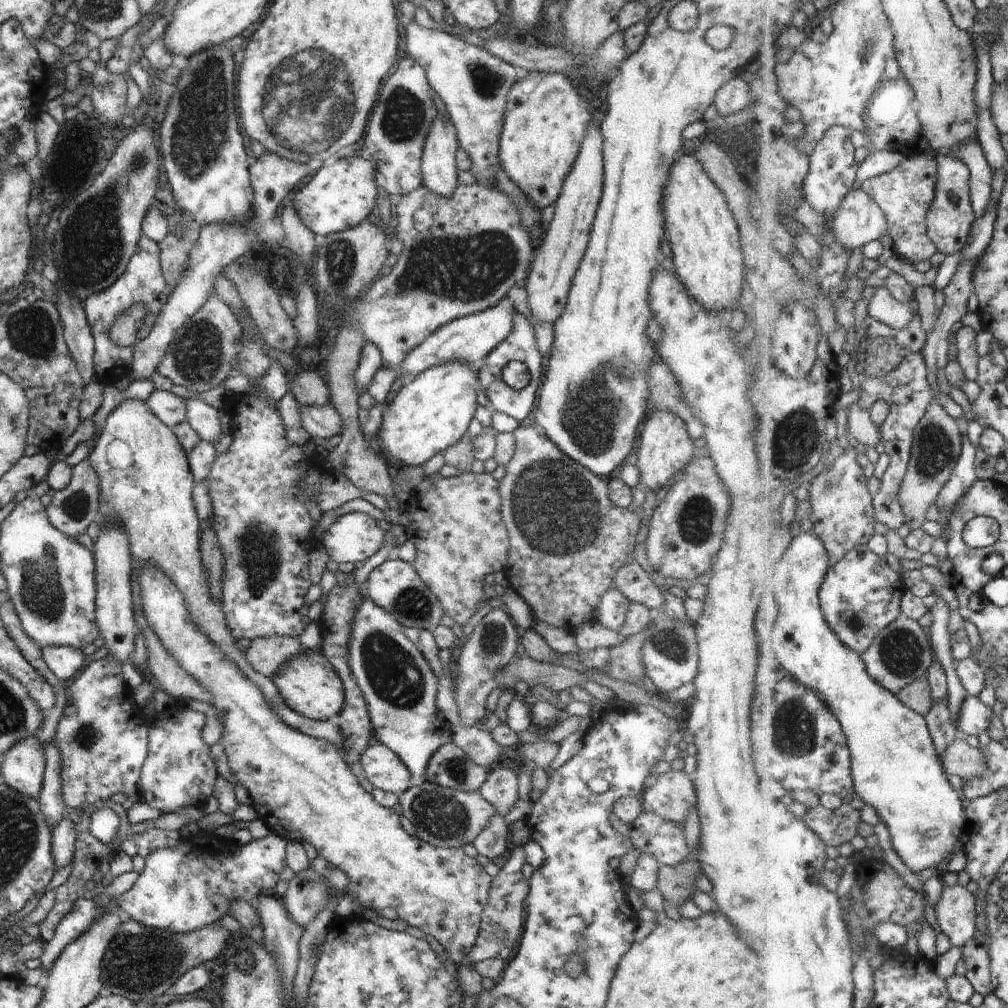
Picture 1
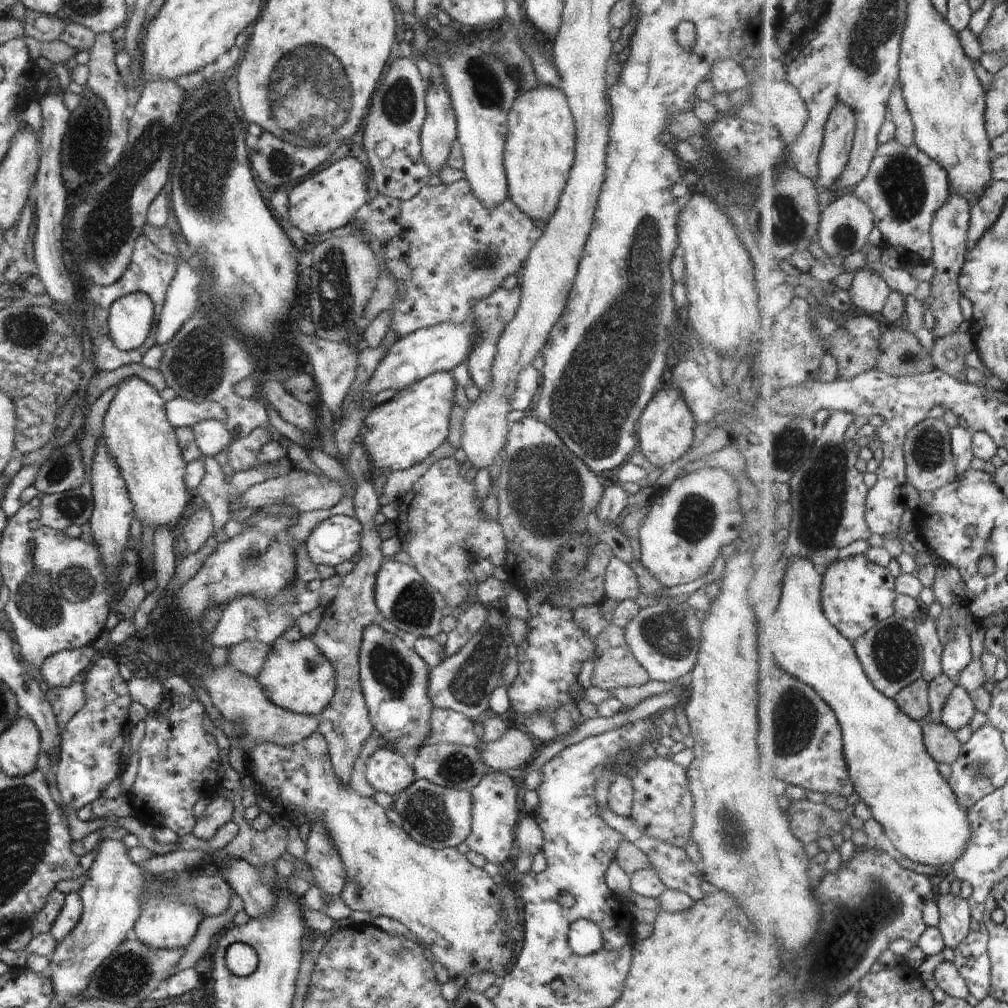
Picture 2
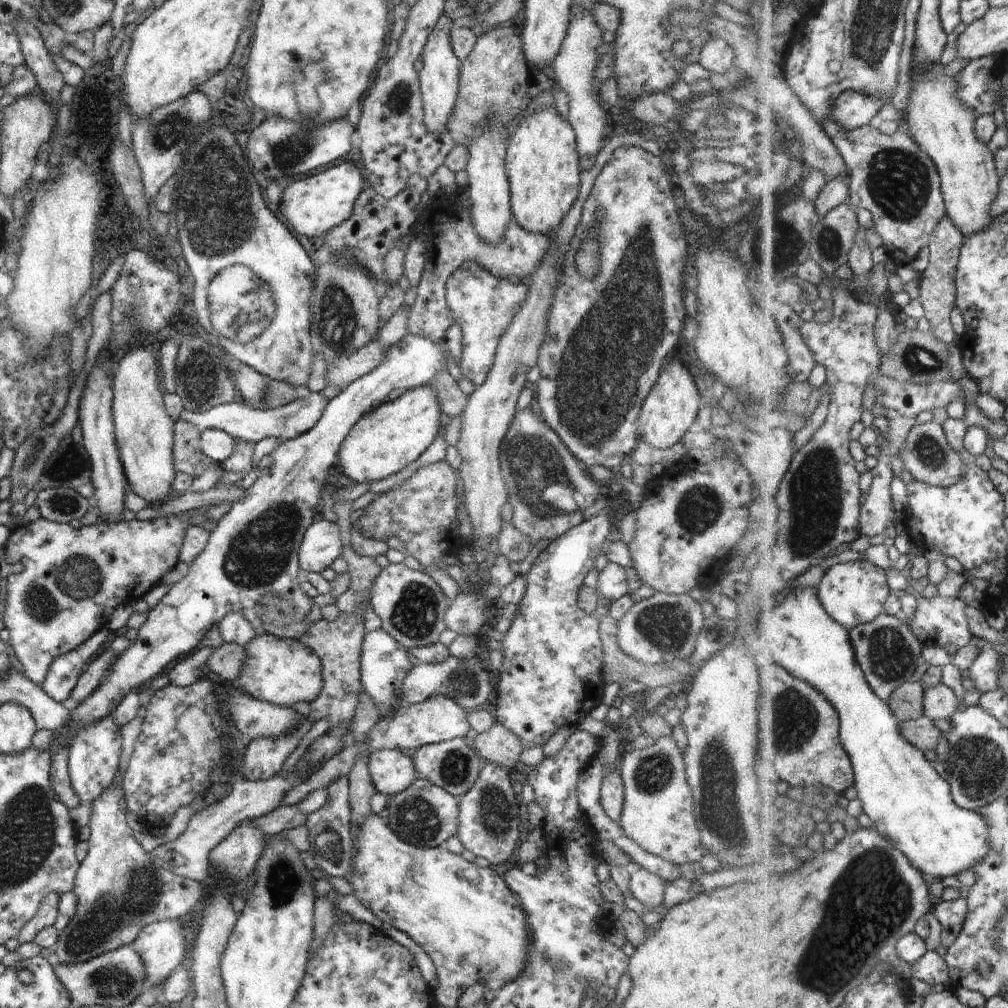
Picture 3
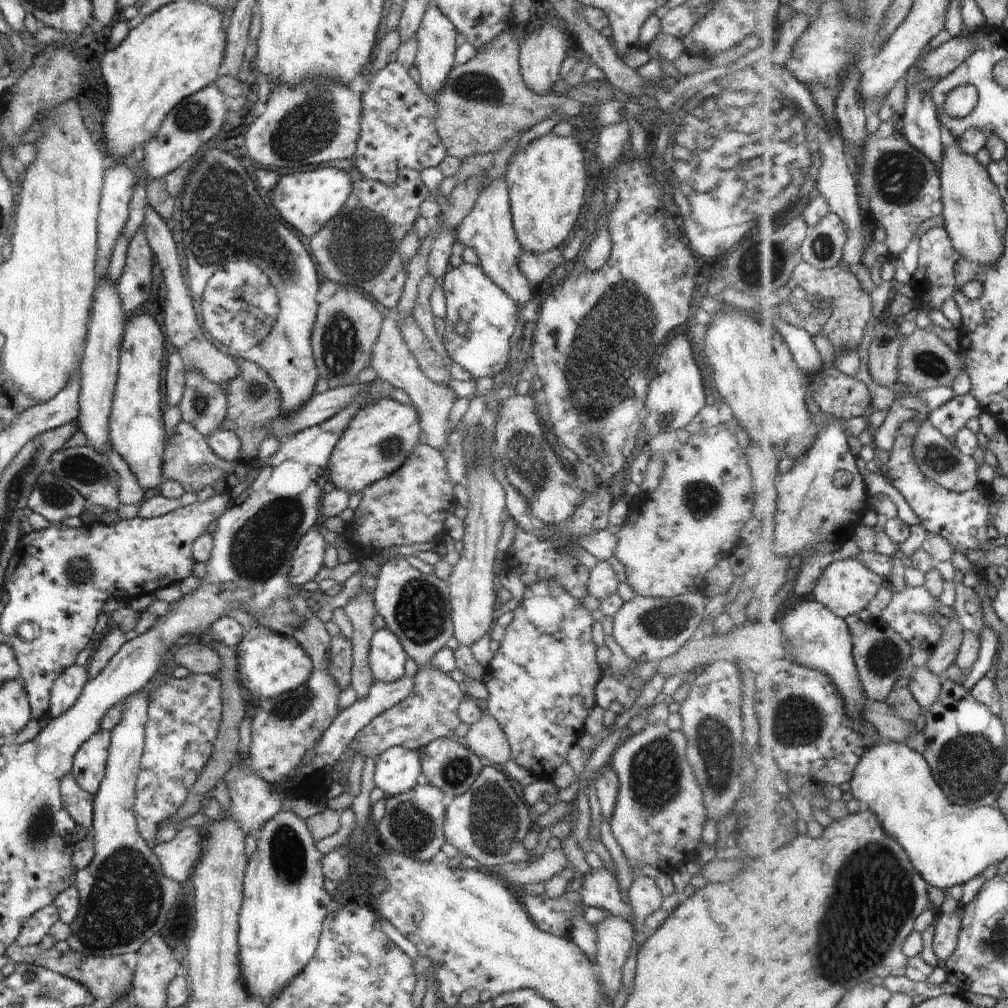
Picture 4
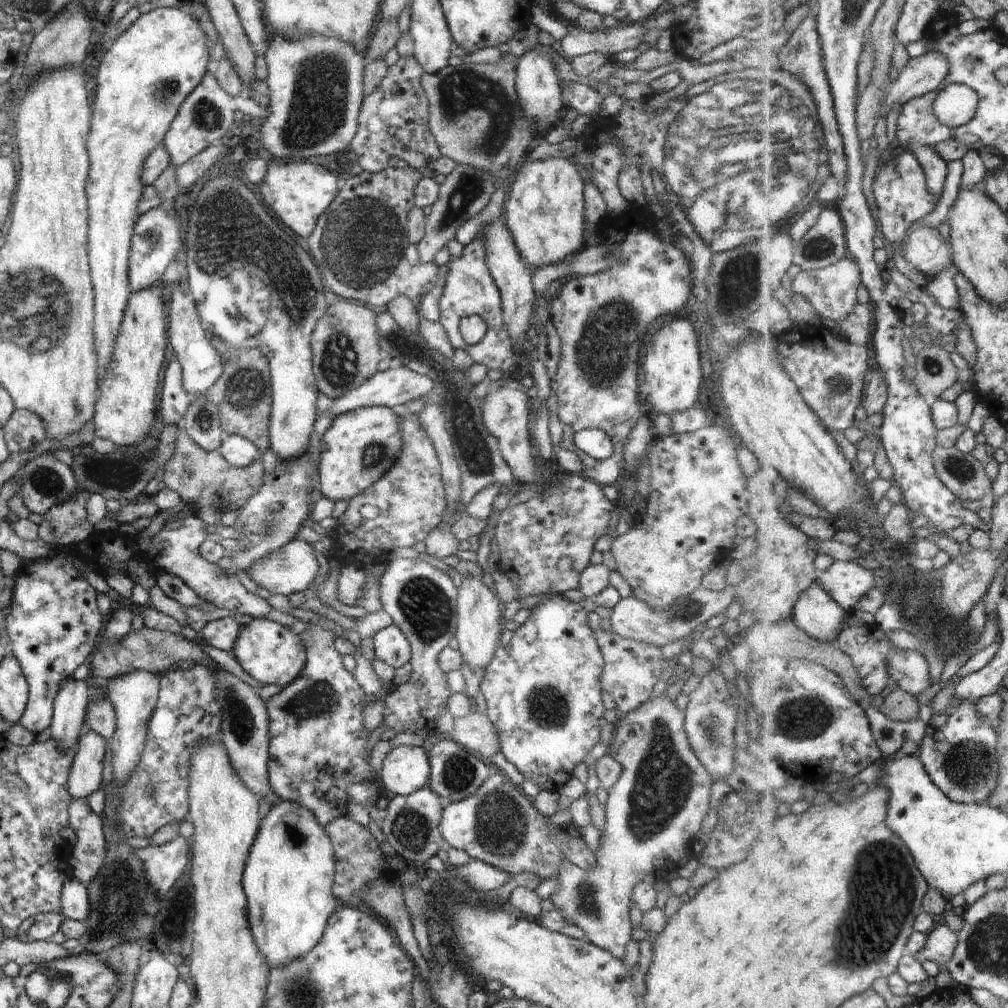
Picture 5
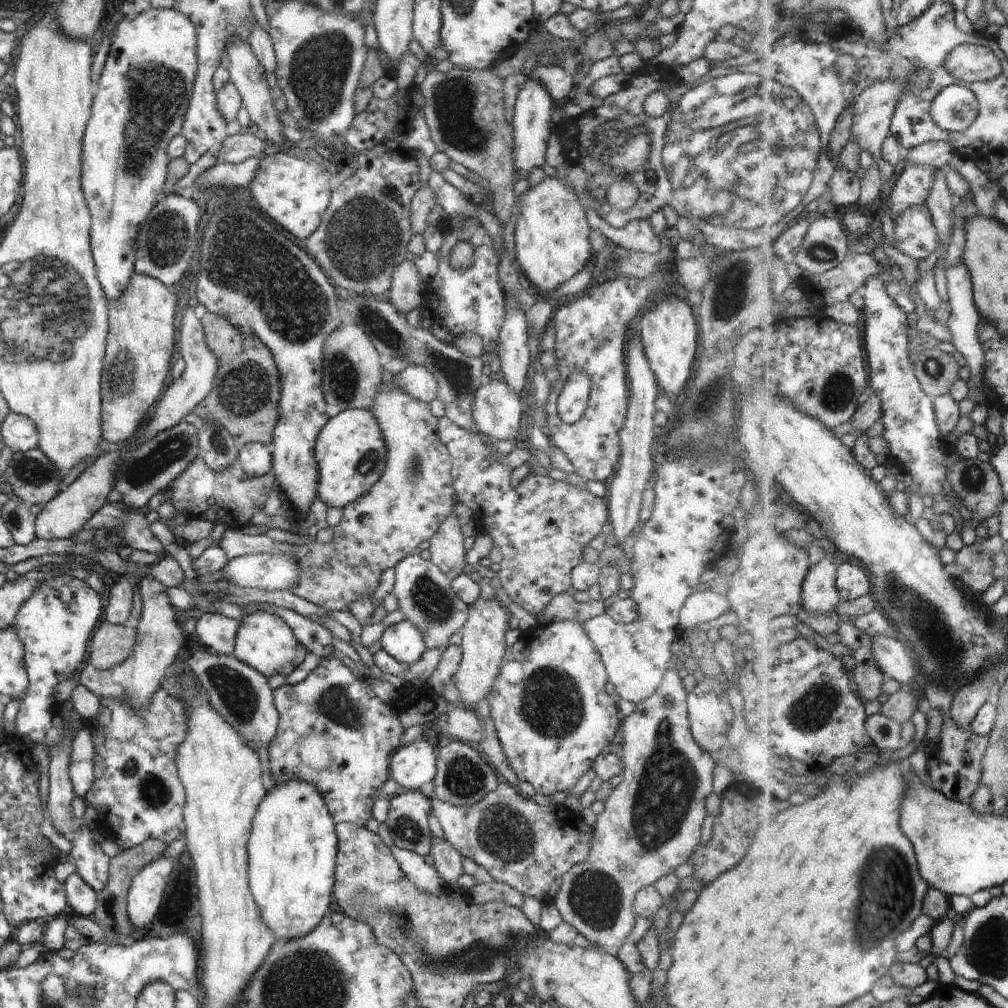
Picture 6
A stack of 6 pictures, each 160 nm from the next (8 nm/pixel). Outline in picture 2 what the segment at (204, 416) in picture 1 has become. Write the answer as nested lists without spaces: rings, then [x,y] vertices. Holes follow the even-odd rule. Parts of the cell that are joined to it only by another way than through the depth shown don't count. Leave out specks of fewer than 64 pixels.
[[[205,420],[192,427],[198,448],[205,457],[214,457],[218,452],[229,450],[234,440],[224,423],[217,420]]]

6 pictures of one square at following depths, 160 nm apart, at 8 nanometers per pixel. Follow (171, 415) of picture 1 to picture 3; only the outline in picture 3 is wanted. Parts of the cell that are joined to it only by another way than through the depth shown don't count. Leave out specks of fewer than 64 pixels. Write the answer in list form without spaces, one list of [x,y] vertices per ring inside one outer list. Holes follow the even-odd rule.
[[[319,392],[310,393],[308,397],[298,397],[292,402],[275,409],[255,409],[250,404],[238,399],[231,403],[212,407],[209,411],[203,413],[193,413],[184,409],[178,420],[192,423],[200,431],[220,429],[227,432],[236,444],[250,443],[255,445],[266,438],[274,437],[285,441],[308,432],[308,429],[311,429],[322,418],[328,401],[322,392]]]

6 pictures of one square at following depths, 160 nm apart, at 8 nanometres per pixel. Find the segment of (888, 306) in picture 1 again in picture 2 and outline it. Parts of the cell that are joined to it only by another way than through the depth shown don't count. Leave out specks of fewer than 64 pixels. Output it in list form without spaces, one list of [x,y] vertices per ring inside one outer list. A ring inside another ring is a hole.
[[[864,267],[856,272],[848,290],[854,307],[869,315],[880,312],[883,314],[892,291],[888,281],[878,271],[873,272],[870,267]]]

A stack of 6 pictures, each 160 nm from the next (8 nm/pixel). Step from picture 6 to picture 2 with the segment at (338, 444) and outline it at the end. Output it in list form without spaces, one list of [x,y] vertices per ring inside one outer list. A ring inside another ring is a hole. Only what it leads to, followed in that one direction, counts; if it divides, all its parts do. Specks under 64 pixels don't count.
[[[435,372],[412,386],[398,391],[397,394],[379,405],[374,404],[368,409],[366,416],[363,416],[362,426],[359,430],[358,441],[362,442],[370,462],[372,471],[378,473],[396,472],[406,470],[424,460],[433,450],[447,440],[450,430],[449,414],[454,406],[454,395],[456,386],[454,377],[449,372]]]

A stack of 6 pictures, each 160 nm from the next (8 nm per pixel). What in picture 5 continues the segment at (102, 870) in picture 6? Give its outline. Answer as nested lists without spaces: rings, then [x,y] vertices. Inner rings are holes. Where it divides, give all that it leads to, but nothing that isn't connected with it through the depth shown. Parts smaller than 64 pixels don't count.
[[[73,798],[68,814],[68,827],[76,838],[67,859],[70,874],[86,886],[100,872],[107,855],[108,842],[102,830],[104,818],[88,807],[86,798]]]

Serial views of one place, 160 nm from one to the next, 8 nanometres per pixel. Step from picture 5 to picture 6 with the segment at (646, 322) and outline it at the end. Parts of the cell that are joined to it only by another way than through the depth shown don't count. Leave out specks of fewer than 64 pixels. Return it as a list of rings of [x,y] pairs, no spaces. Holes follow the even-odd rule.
[[[660,268],[646,276],[646,278],[621,277],[614,282],[608,284],[598,284],[596,288],[586,288],[579,295],[567,298],[566,304],[562,304],[558,310],[554,310],[554,336],[556,336],[556,344],[554,344],[554,354],[558,359],[556,368],[560,375],[558,379],[552,383],[551,392],[548,396],[548,402],[545,407],[547,412],[547,425],[544,427],[545,433],[548,434],[550,442],[559,448],[566,458],[574,466],[574,473],[586,481],[599,481],[608,483],[615,474],[615,470],[619,466],[621,454],[620,430],[625,426],[627,420],[627,400],[629,399],[629,385],[626,369],[626,345],[628,339],[626,332],[629,328],[630,321],[642,312],[646,307],[650,308],[657,298],[666,295],[665,289],[669,290],[671,282],[671,274],[667,270],[664,274],[660,272]],[[576,370],[584,370],[590,378],[591,388],[587,401],[584,416],[576,422],[576,424],[564,424],[560,420],[557,412],[557,400],[566,384],[566,380],[570,378],[572,372]]]

